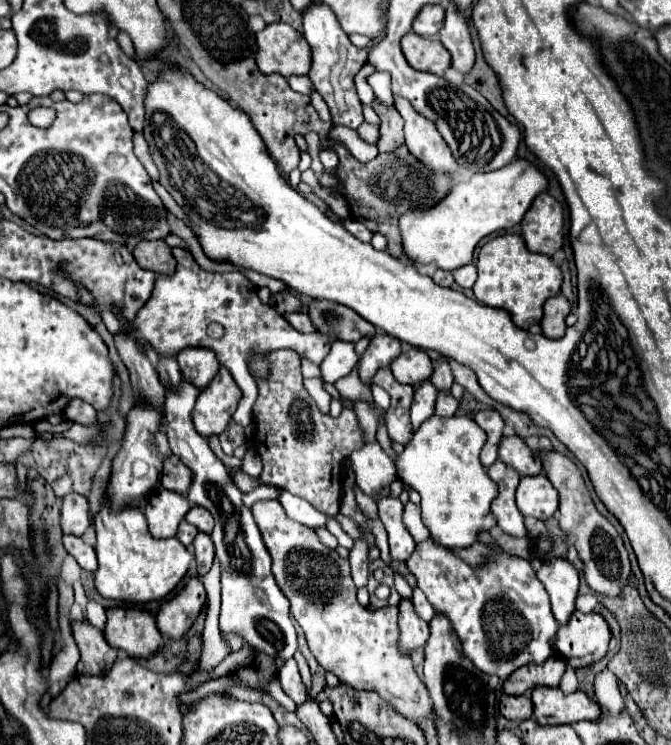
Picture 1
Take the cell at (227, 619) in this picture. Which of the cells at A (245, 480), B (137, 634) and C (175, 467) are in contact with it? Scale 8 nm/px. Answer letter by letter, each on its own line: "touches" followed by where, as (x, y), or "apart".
A: touches (234, 483)
B: apart
C: touches (187, 468)

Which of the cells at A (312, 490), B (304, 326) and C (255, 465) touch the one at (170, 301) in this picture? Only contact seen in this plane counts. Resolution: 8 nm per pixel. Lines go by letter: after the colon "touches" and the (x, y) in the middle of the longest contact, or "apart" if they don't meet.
A: touches (255, 400)
B: touches (295, 328)
C: apart

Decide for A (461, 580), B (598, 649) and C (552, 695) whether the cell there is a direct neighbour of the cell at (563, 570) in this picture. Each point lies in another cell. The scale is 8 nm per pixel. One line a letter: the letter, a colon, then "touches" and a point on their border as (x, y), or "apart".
A: touches (548, 599)
B: touches (568, 620)
C: apart

